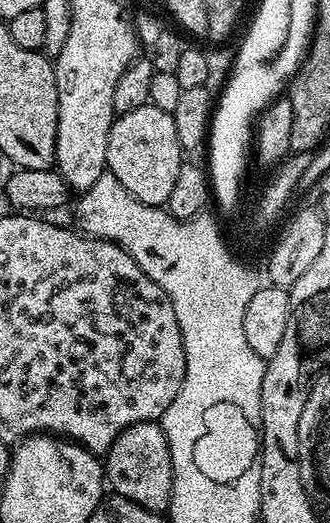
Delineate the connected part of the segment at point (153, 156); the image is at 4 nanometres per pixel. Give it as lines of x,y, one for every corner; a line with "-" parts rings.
149,104
142,108
134,108
134,112
119,115
110,128
110,140
106,144
106,160
108,161
107,173
118,176
118,180
122,184
122,188
126,188
126,192
130,192
142,204
163,207
174,188
178,168
182,165
178,132
174,128
171,113

